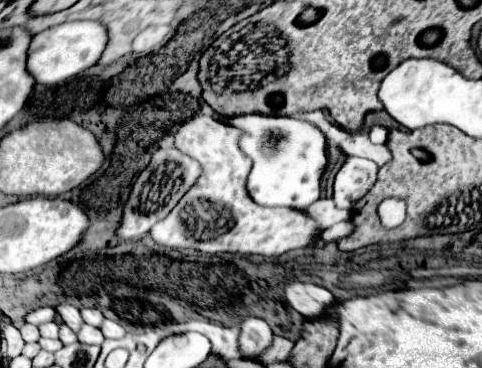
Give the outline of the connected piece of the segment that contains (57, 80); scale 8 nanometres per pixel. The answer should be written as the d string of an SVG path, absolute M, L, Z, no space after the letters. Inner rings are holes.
M71 21L71 23L55 25L33 37L29 45L27 69L29 73L33 73L38 84L48 87L57 86L75 77L77 73L93 67L101 57L105 43L107 43L105 27L97 21Z

